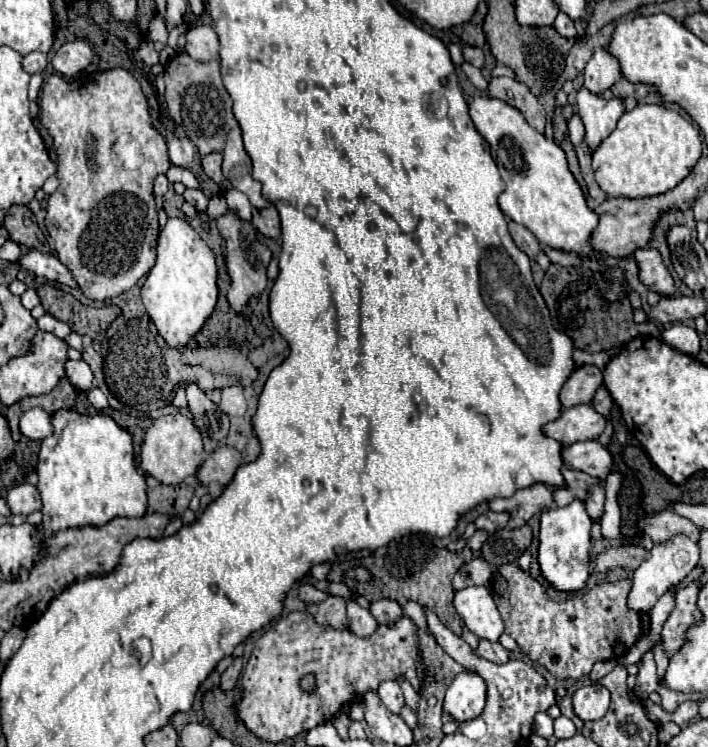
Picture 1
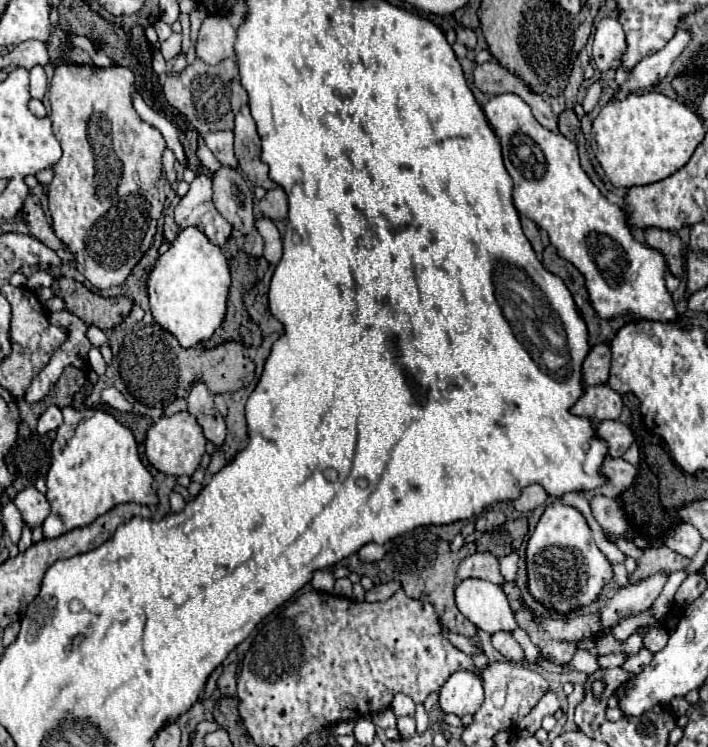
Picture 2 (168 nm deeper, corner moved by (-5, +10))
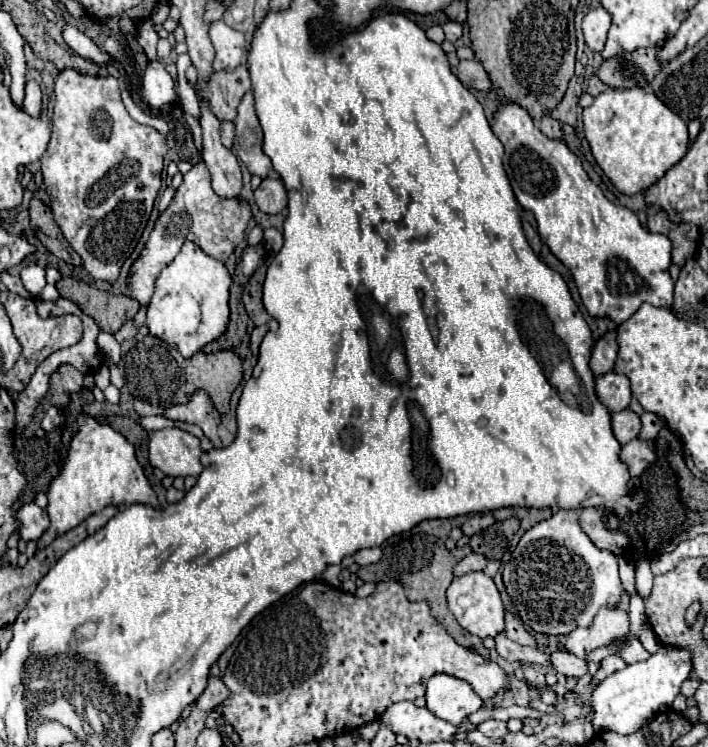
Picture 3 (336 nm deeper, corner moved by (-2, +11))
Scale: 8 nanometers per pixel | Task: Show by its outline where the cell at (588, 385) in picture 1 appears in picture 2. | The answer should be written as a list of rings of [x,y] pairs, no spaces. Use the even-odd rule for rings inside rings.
[[[598,344],[590,350],[582,366],[582,376],[586,386],[608,382],[608,376],[610,376],[610,346],[608,344]]]

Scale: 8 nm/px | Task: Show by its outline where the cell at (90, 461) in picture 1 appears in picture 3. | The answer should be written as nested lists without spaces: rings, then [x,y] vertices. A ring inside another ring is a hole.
[[[79,415],[79,431],[73,435],[67,451],[67,459],[59,469],[59,475],[51,481],[47,489],[47,513],[51,527],[39,539],[39,549],[47,547],[57,535],[73,529],[89,515],[99,513],[107,505],[131,505],[143,503],[149,507],[159,507],[157,497],[145,477],[143,467],[135,459],[133,445],[117,433],[111,425],[97,421],[91,415]]]

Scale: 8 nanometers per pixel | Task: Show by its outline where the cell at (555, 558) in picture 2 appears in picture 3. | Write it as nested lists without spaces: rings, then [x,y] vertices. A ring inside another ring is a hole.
[[[565,509],[553,511],[549,519],[537,523],[521,537],[509,565],[503,569],[503,583],[523,623],[549,635],[587,627],[599,607],[615,607],[623,591],[615,555],[595,547],[581,529],[577,515]]]

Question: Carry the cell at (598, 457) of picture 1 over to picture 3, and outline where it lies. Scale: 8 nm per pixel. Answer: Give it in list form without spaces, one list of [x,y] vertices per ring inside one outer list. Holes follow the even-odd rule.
[[[625,409],[625,411],[619,411],[619,413],[613,413],[611,415],[611,423],[613,423],[613,435],[615,439],[625,445],[627,441],[635,439],[639,429],[641,429],[641,421],[639,421],[639,415],[635,415],[633,411]]]

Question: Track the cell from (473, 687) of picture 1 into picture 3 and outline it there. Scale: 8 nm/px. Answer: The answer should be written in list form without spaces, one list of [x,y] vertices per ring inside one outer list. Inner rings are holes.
[[[443,673],[433,675],[427,681],[425,697],[427,709],[451,725],[459,725],[467,715],[483,705],[481,697],[471,689],[471,685],[467,685],[467,681]]]

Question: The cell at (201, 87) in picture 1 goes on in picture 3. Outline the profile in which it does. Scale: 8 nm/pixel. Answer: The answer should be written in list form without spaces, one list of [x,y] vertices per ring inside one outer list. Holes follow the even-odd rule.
[[[239,65],[233,71],[215,71],[211,77],[193,81],[191,85],[197,97],[207,103],[219,121],[235,121],[237,105],[241,103],[247,89],[251,89],[245,65]]]

